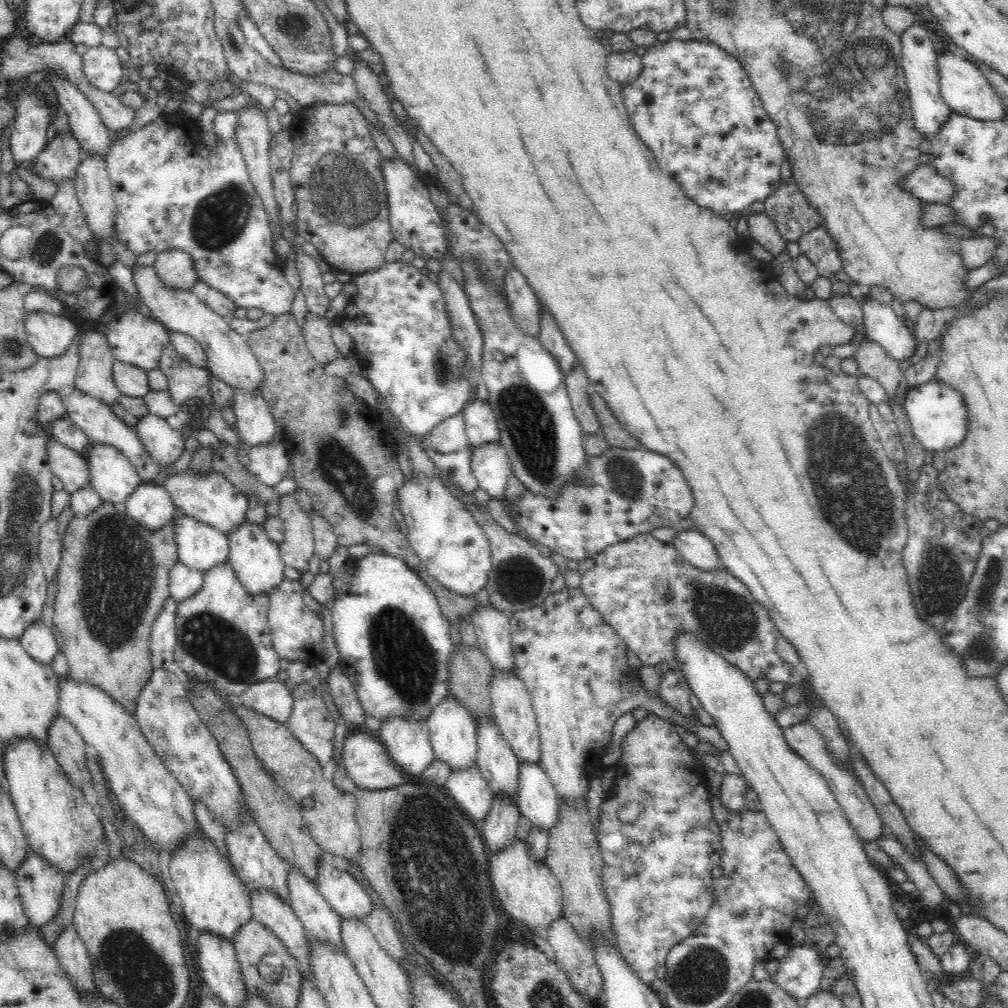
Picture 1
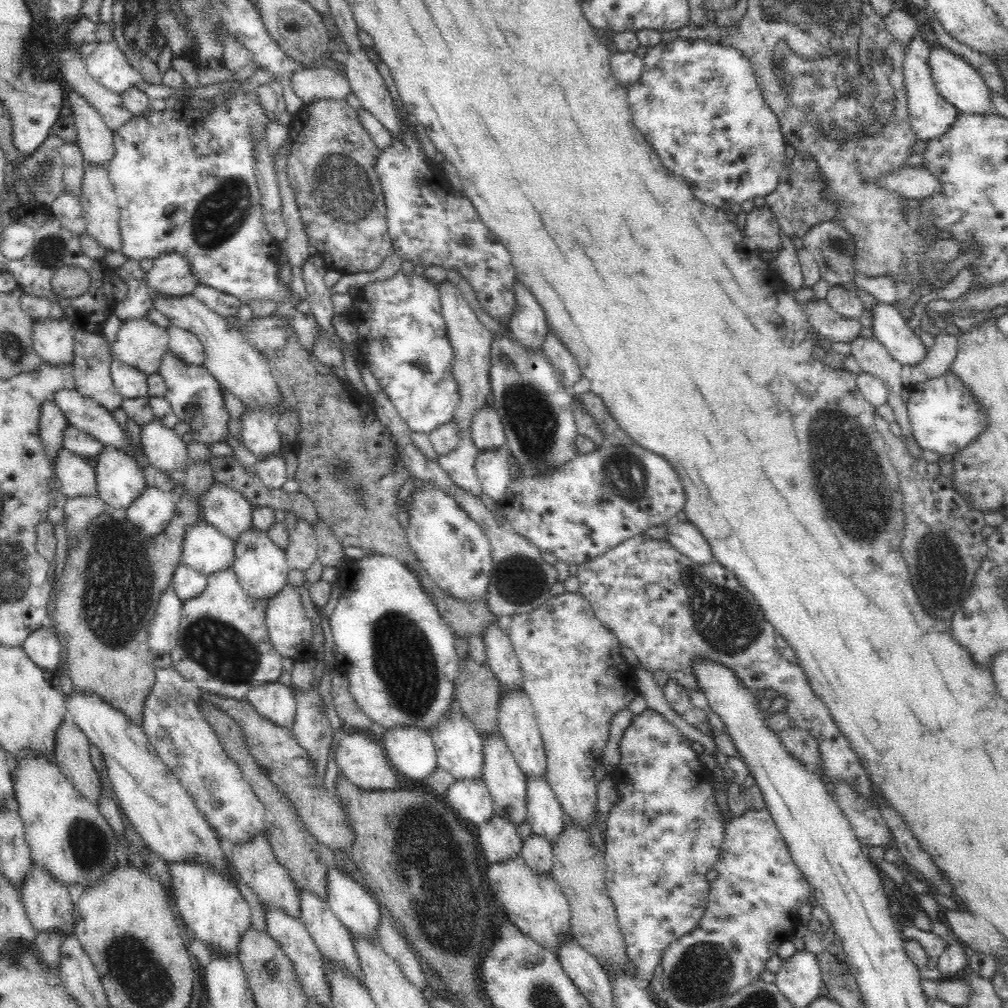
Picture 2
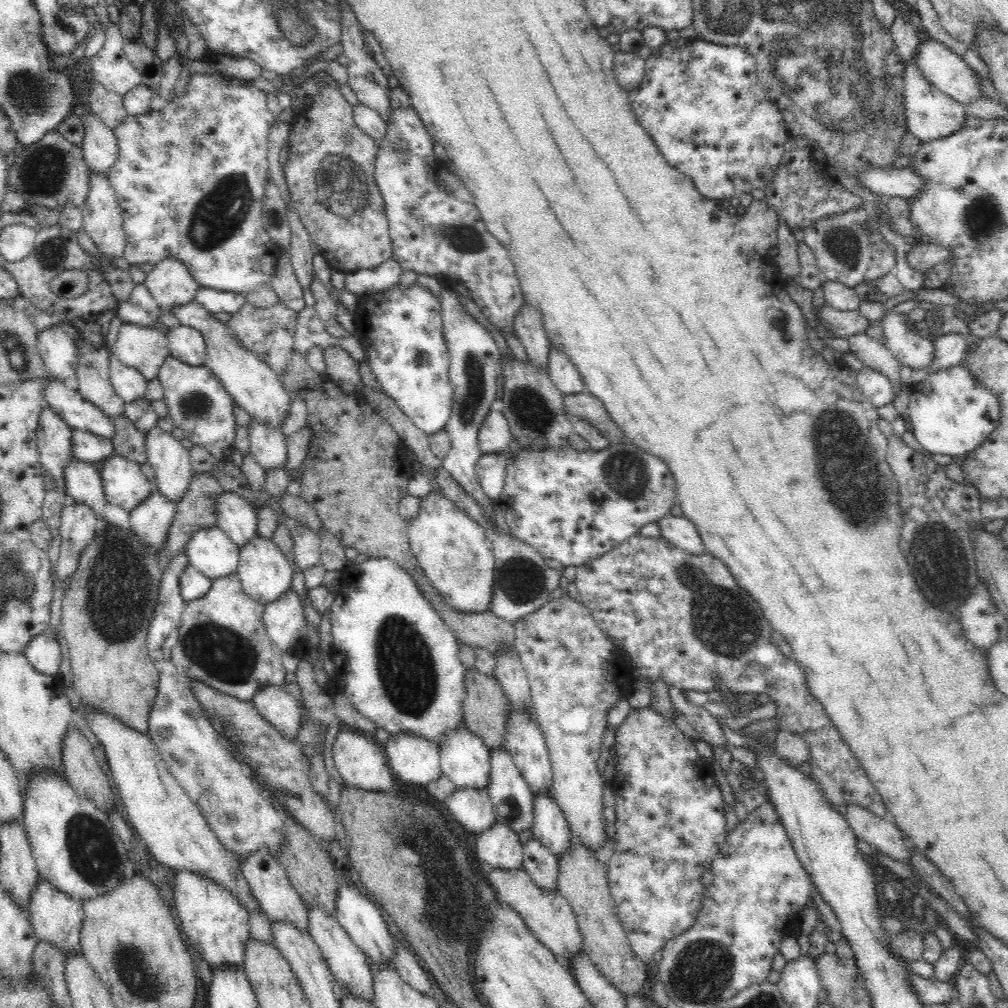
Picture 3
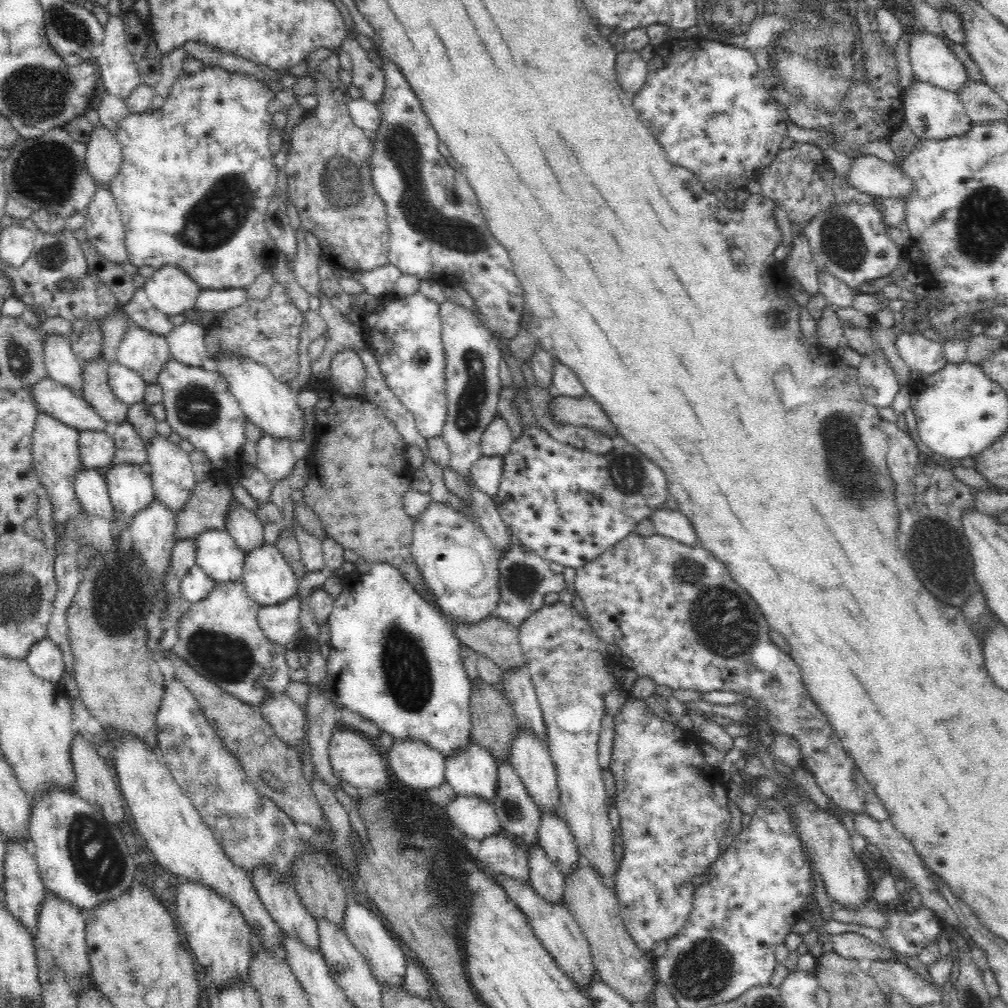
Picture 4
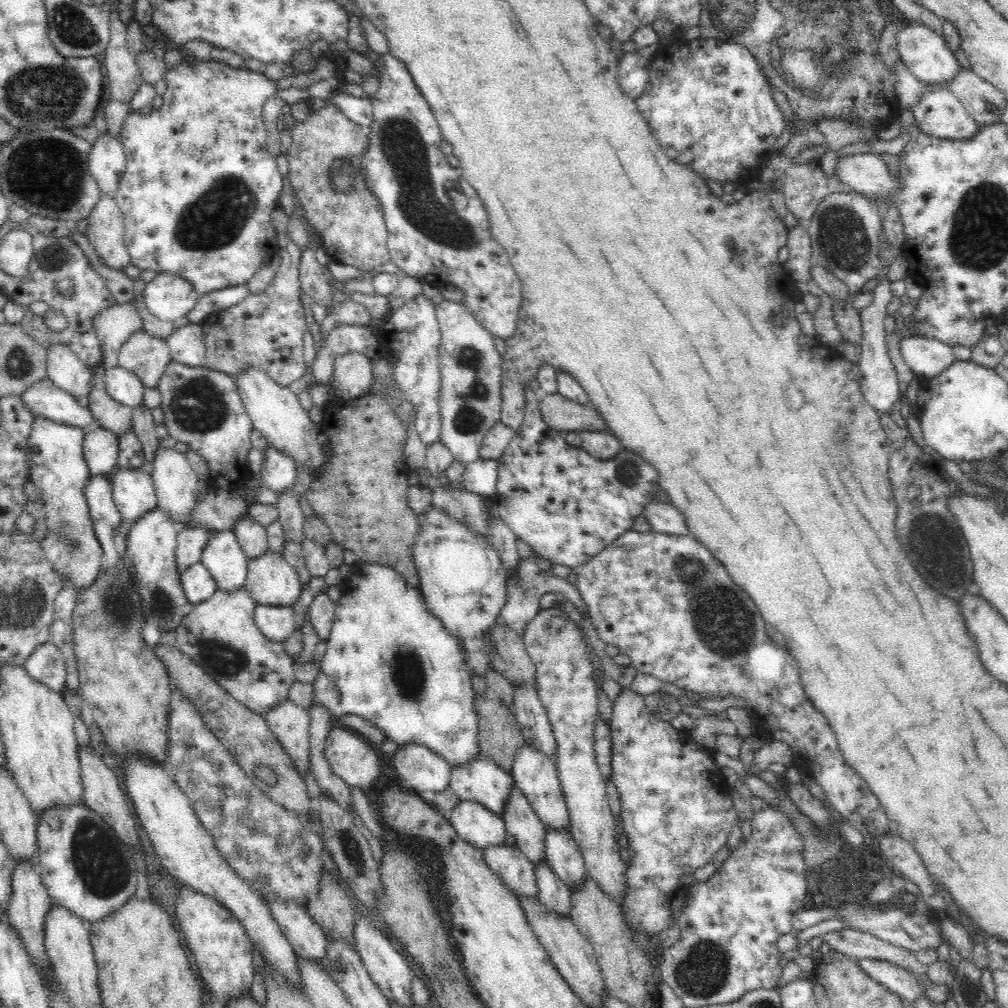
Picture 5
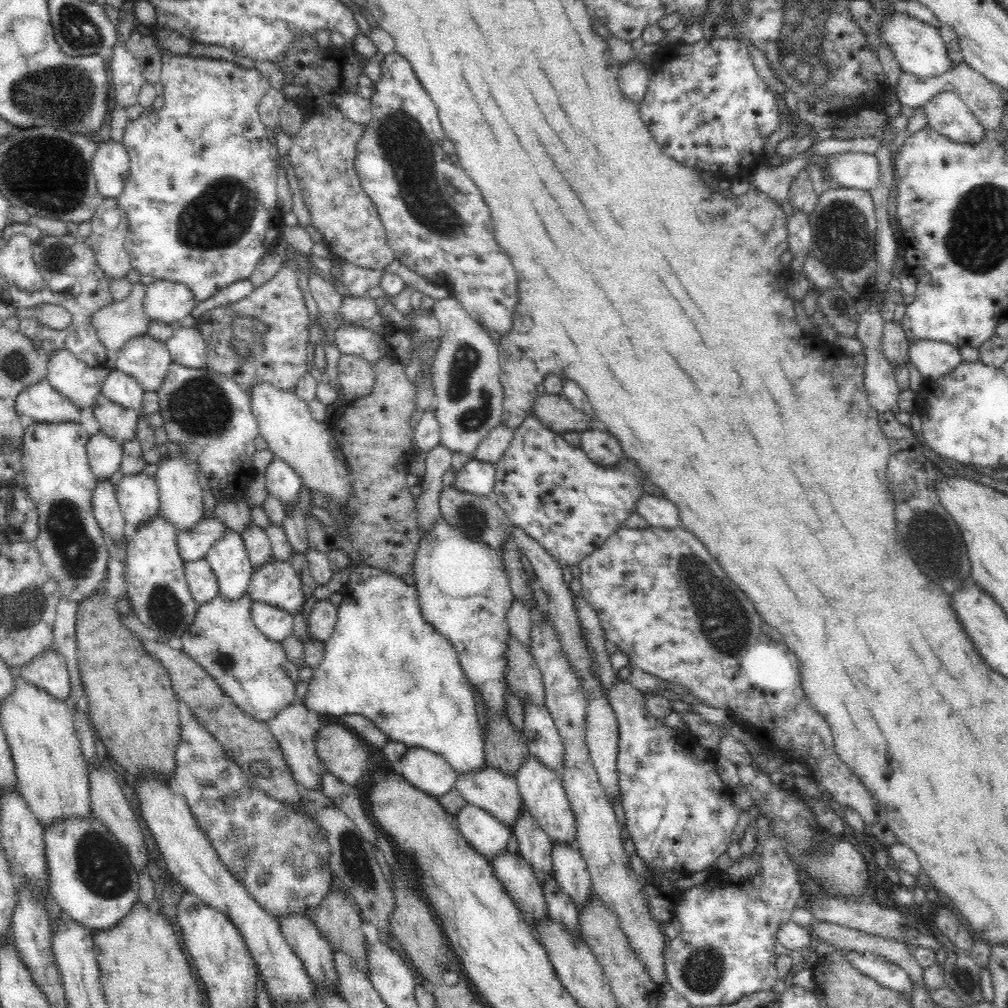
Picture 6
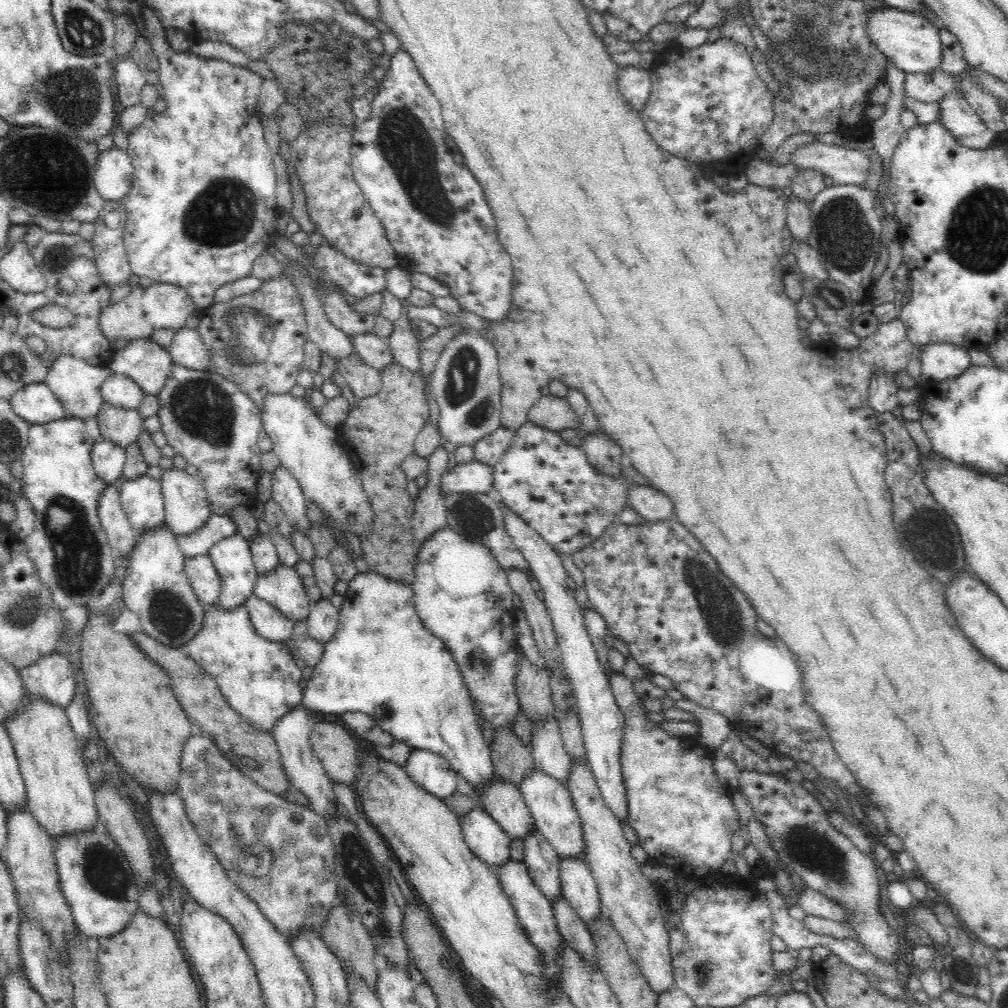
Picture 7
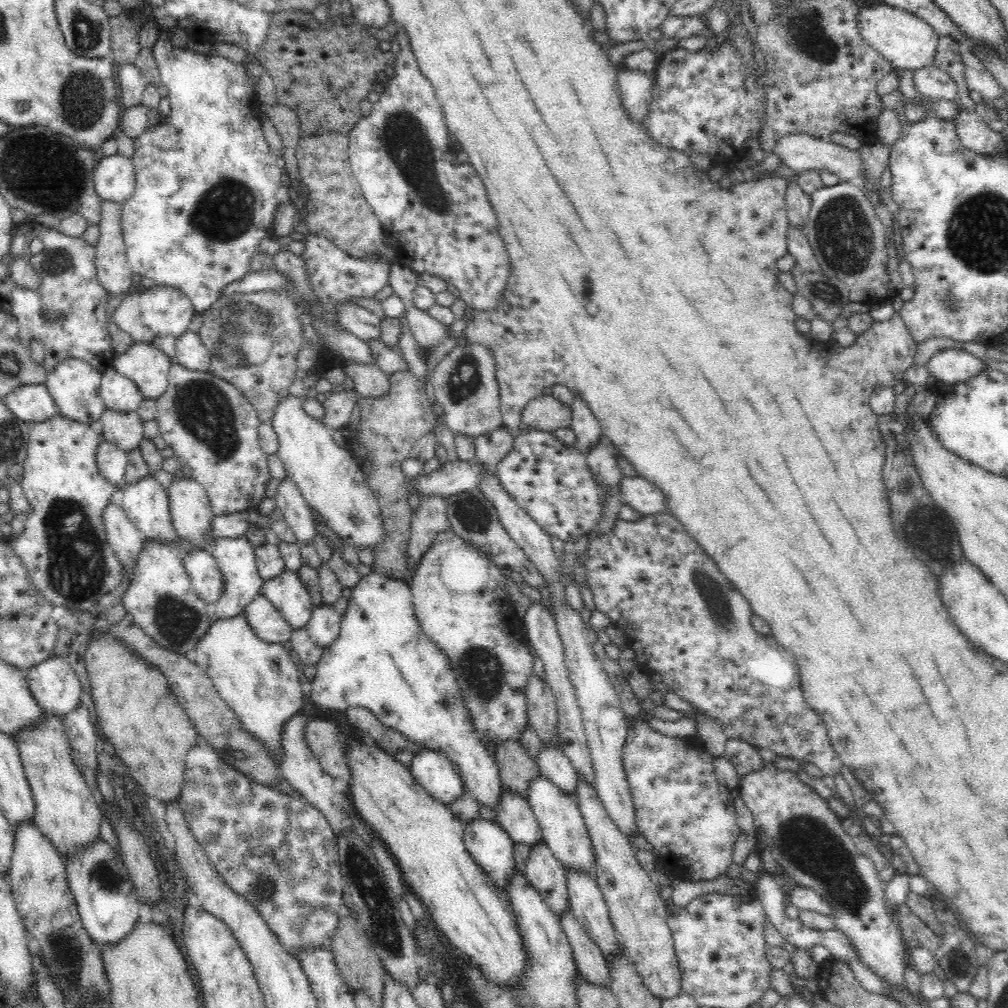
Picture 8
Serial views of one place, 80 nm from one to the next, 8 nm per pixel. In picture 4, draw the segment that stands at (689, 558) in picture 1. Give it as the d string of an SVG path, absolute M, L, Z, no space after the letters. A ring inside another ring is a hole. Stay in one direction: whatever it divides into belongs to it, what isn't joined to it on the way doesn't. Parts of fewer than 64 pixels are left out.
M662 507L655 510L649 519L654 523L656 534L659 536L664 536L691 548L699 544L692 523L679 510L669 510Z

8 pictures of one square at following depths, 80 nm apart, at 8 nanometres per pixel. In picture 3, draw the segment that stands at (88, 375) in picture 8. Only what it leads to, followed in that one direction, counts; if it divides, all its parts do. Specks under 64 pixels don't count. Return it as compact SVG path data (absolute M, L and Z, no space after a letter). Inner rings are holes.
M58 324L38 332L36 348L53 378L60 380L76 377L75 339Z

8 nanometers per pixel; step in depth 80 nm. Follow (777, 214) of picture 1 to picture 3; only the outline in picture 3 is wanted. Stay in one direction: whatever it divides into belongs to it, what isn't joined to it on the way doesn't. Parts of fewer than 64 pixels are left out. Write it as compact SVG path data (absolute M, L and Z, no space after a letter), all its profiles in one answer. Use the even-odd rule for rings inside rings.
M800 144L795 150L784 153L771 185L763 191L766 193L765 202L774 207L790 230L803 230L818 219L863 206L863 199L842 185L838 174L824 161L820 151Z

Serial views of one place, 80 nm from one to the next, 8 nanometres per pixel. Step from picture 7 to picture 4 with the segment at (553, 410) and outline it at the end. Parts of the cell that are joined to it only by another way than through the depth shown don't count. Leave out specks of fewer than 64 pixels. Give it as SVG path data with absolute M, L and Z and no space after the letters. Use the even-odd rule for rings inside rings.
M558 394L554 396L554 419L562 422L562 425L586 426L611 439L619 436L618 430L610 422L600 403L589 395L583 398Z

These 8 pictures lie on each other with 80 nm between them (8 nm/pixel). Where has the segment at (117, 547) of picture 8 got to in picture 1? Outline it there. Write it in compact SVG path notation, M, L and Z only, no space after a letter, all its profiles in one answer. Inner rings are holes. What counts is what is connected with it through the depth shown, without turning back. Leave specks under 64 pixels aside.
M52 436L47 438L48 463L53 475L72 493L90 483L89 467L85 456L60 444Z

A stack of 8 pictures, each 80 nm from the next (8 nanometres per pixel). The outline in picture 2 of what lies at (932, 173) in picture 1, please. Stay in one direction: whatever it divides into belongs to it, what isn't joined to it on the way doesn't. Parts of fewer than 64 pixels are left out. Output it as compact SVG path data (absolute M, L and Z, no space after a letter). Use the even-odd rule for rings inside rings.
M917 162L880 178L879 185L898 192L904 199L924 201L941 194L941 182Z

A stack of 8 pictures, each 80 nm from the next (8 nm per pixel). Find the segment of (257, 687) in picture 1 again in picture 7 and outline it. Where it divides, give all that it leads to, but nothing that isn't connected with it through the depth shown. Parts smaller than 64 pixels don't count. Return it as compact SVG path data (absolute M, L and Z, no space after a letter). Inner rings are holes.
M302 704L294 706L292 710L288 710L284 716L280 716L276 720L270 733L277 742L282 766L289 782L306 795L312 804L311 809L322 816L337 814L338 801L336 801L336 795L332 791L331 778L326 774L321 760L316 756L310 744L311 728L308 724L308 710Z

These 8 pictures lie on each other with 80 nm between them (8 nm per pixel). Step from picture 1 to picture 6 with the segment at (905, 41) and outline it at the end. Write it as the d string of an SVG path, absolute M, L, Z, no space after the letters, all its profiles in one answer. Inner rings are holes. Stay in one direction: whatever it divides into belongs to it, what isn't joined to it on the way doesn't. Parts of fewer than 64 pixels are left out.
M939 92L920 107L926 127L954 142L976 144L984 138L985 128L955 92Z

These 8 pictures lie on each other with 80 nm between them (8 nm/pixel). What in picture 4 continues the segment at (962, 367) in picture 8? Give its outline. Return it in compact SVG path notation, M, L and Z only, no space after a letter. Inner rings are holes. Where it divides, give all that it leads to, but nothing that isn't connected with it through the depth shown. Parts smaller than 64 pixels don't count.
M899 330L894 345L905 364L920 372L921 376L934 374L946 364L942 355L942 343L934 342L920 332Z

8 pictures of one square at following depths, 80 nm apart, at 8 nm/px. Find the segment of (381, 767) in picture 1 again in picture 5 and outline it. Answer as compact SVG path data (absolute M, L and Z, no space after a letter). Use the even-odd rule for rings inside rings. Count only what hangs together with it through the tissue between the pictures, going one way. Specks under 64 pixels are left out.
M332 727L324 754L332 770L348 786L372 788L378 784L381 759L369 742L353 730Z

